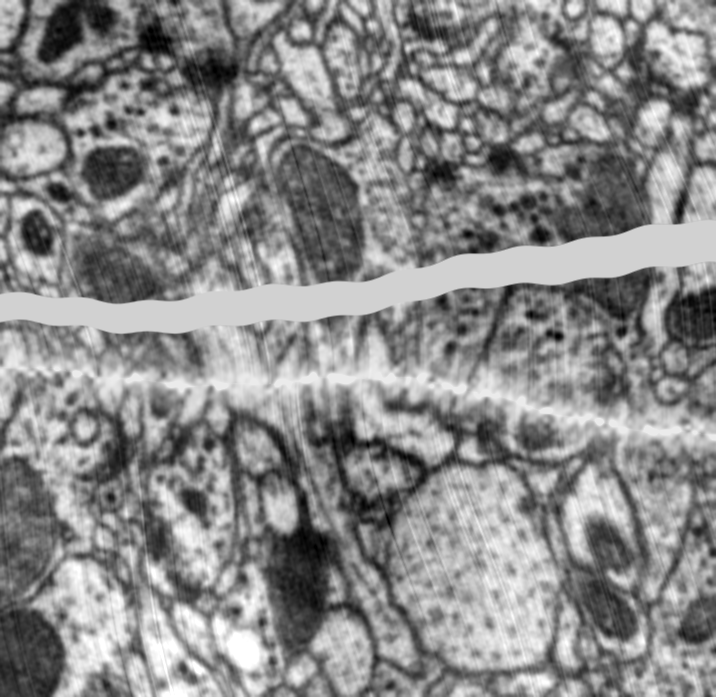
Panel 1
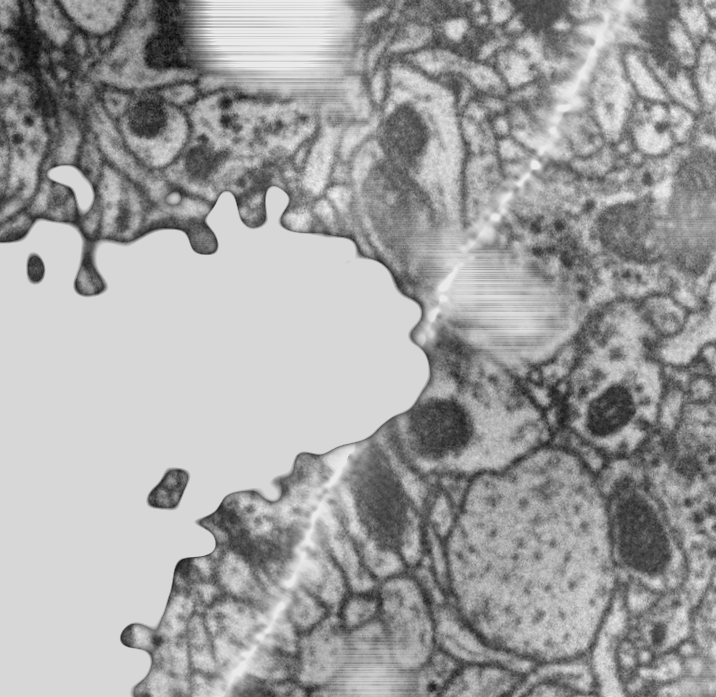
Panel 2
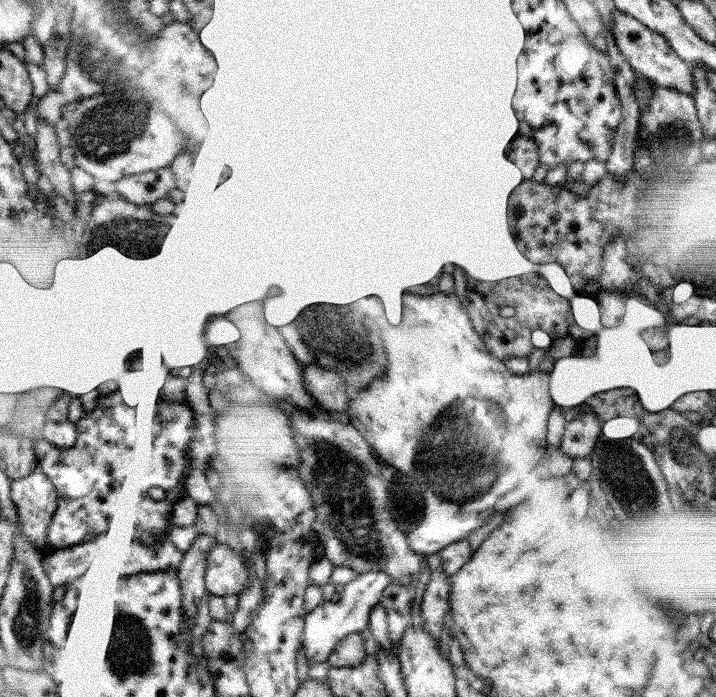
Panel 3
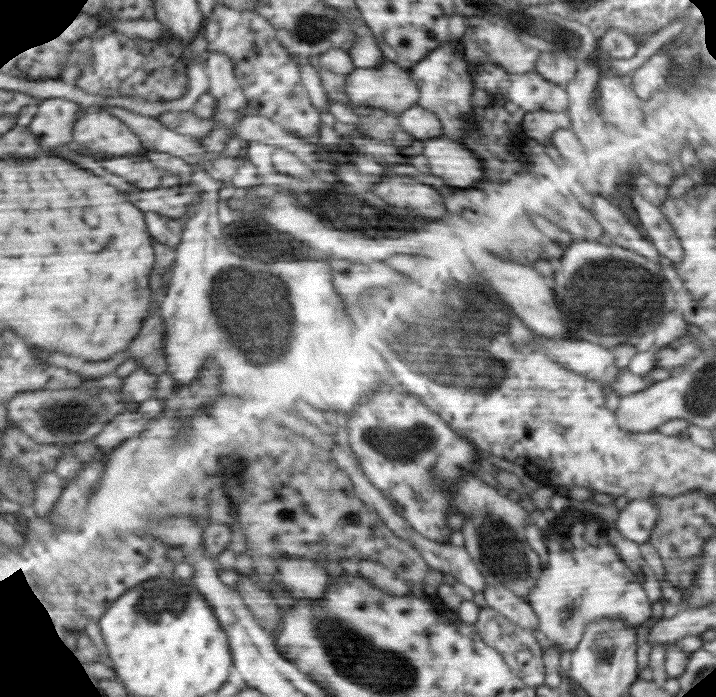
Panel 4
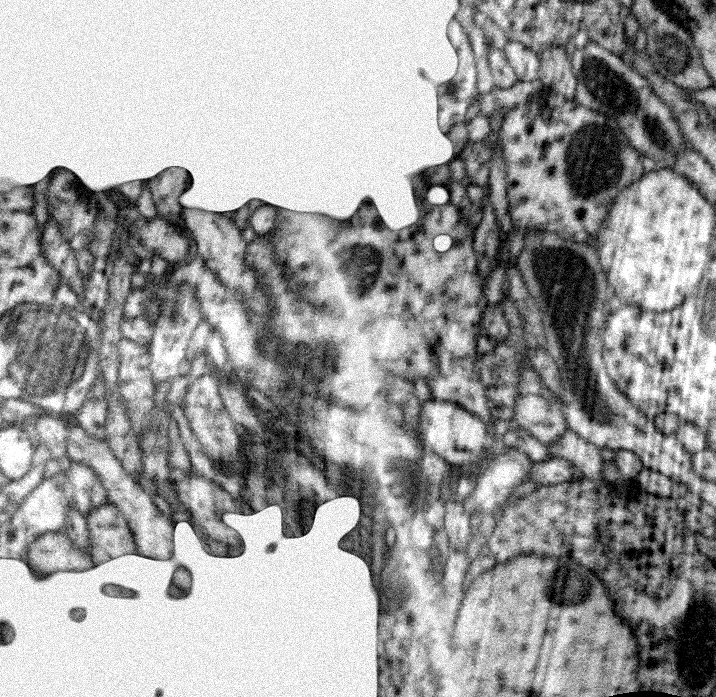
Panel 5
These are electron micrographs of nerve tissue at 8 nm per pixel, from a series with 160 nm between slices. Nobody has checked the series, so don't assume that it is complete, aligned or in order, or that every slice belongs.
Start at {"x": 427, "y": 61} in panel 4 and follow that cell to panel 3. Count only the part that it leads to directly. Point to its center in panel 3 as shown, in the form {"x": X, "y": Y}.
{"x": 65, "y": 566}

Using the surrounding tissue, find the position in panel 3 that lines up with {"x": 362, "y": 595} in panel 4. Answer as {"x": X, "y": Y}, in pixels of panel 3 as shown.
{"x": 542, "y": 172}

